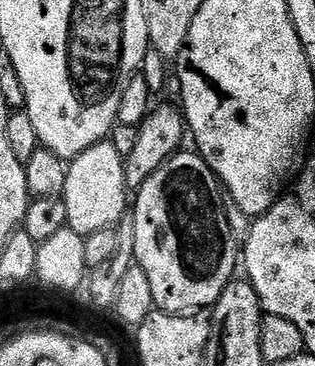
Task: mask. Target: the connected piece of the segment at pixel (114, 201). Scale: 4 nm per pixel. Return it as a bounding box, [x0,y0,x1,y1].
[64,141,128,236]

